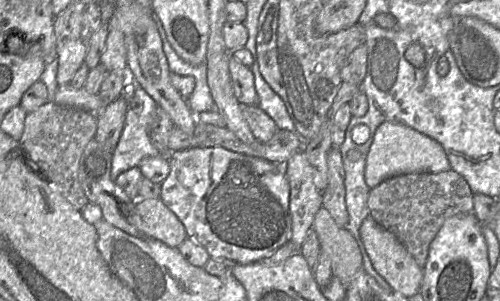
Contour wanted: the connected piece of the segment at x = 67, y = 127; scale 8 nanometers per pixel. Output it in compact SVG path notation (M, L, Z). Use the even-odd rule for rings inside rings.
M48 101L37 110L27 113L19 140L25 160L33 161L39 167L40 174L80 211L90 202L79 182L79 162L86 145L95 138L96 132L96 114Z

